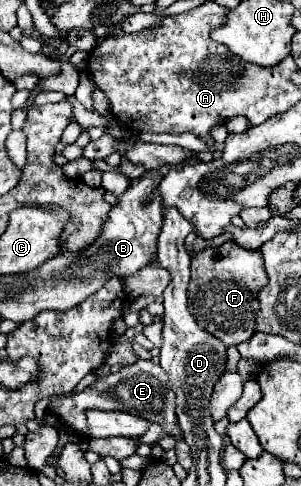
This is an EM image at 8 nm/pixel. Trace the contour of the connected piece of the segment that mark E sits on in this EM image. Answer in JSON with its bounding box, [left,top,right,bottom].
[49,360,183,440]

